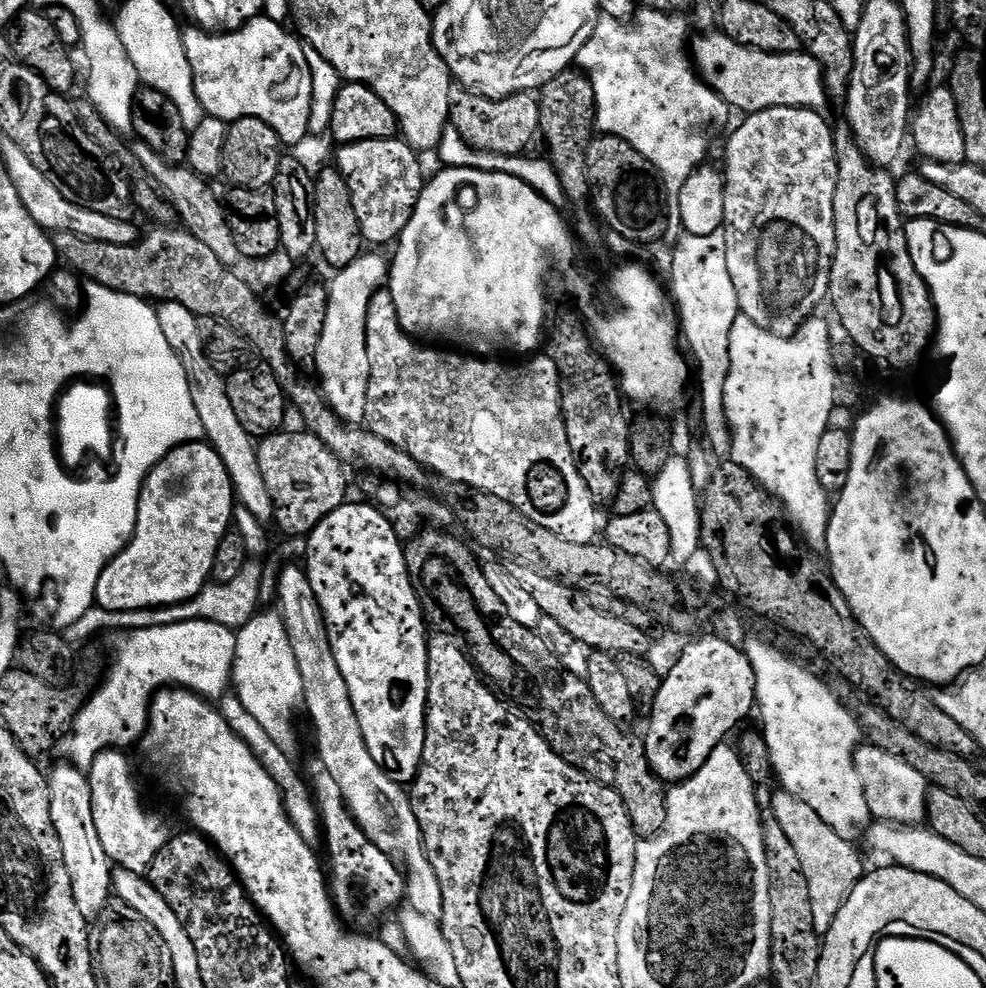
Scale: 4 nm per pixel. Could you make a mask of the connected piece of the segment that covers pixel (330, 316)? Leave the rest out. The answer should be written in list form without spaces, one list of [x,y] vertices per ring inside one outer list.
[[[368,250],[335,273],[328,288],[326,326],[322,330],[322,342],[318,342],[315,375],[320,375],[318,387],[324,393],[324,401],[345,424],[364,424],[366,398],[370,382],[370,354],[366,350],[366,318],[374,294],[385,287],[390,275],[390,264],[379,256],[379,251]]]

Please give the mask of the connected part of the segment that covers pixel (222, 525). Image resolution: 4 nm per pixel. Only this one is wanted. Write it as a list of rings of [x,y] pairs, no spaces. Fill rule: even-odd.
[[[207,442],[183,444],[167,452],[166,455],[152,467],[152,471],[149,472],[147,478],[144,480],[144,485],[140,491],[138,518],[136,519],[136,529],[132,535],[132,540],[110,563],[108,563],[106,570],[102,570],[102,574],[98,578],[98,586],[96,587],[95,605],[105,608],[108,611],[128,611],[138,610],[139,608],[162,608],[172,604],[186,603],[187,600],[198,595],[204,586],[209,583],[212,567],[214,566],[214,554],[218,554],[218,546],[222,542],[222,538],[228,535],[233,520],[234,489],[232,487],[232,479],[226,470],[226,466],[222,462],[222,458],[218,458],[218,454],[214,451],[211,444]]]

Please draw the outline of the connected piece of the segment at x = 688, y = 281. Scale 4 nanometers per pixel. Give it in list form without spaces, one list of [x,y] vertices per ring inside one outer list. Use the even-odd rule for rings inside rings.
[[[720,229],[710,235],[683,233],[681,237],[672,256],[672,288],[670,284],[670,292],[677,306],[677,315],[683,337],[685,334],[700,368],[700,382],[704,387],[710,388],[708,402],[714,406],[714,422],[716,422],[714,426],[720,426],[716,430],[720,430],[720,434],[724,434],[722,430],[725,430],[725,428],[722,428],[722,421],[726,419],[724,388],[730,370],[730,330],[733,329],[734,322],[740,315],[737,291],[734,290],[734,282],[731,281],[730,270],[727,265],[725,232]]]

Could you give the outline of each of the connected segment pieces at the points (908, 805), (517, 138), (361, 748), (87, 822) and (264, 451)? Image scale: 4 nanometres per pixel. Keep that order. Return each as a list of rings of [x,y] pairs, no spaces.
[[[864,742],[856,749],[856,773],[866,794],[868,811],[877,821],[897,826],[920,826],[928,814],[930,785],[914,766],[886,754],[886,750]]]
[[[456,86],[450,94],[450,124],[469,146],[478,151],[521,155],[529,151],[532,139],[537,139],[540,130],[540,101],[531,92],[519,92],[501,100],[491,100]]]
[[[292,564],[281,570],[278,611],[288,631],[294,658],[298,658],[298,674],[302,674],[304,687],[303,707],[308,708],[308,716],[316,727],[316,748],[324,763],[321,764],[323,771],[328,772],[334,782],[338,782],[344,803],[366,838],[388,855],[402,871],[407,903],[420,914],[443,917],[442,886],[424,849],[422,830],[412,809],[411,795],[401,785],[395,784],[381,770],[378,762],[370,758],[370,750],[366,750],[366,738],[362,738],[362,726],[358,726],[358,714],[354,714],[350,690],[346,690],[346,682],[338,670],[338,662],[332,653],[324,626],[324,616],[314,598],[307,571],[301,565],[299,568]]]
[[[63,763],[49,771],[47,777],[51,821],[62,845],[63,862],[69,871],[74,902],[82,916],[94,922],[112,898],[112,863],[95,829],[93,796],[90,794],[88,777],[75,765]]]
[[[307,430],[300,432],[281,431],[263,437],[259,441],[256,457],[262,470],[262,478],[266,482],[266,490],[270,490],[272,507],[274,509],[274,524],[277,524],[288,536],[307,537],[334,510],[346,503],[344,496],[348,492],[348,480],[344,477],[345,465],[316,436]]]

